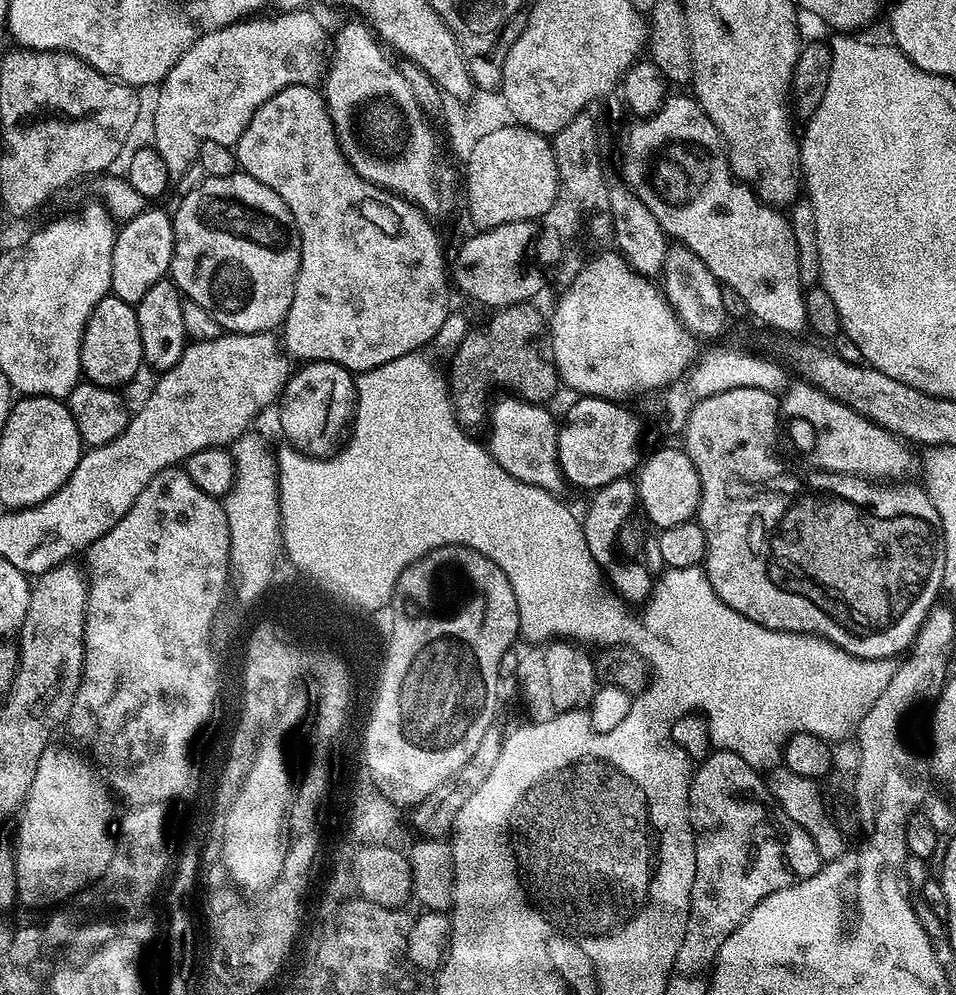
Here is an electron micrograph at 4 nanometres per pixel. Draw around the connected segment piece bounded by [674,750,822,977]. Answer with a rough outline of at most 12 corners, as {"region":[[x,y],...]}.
{"region":[[736,752],[693,771],[696,878],[674,969],[707,973],[766,898],[822,867]]}

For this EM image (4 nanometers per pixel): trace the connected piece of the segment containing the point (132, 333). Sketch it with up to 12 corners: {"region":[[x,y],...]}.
{"region":[[104,296],[90,314],[83,379],[116,390],[144,351],[135,307]]}

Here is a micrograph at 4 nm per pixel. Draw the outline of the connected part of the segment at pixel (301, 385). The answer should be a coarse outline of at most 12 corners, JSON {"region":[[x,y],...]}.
{"region":[[314,360],[278,401],[283,439],[333,455],[356,410],[353,373]]}

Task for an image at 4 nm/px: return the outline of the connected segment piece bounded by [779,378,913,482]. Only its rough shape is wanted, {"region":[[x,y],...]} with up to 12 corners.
{"region":[[807,379],[779,397],[809,469],[903,481],[905,441]]}

